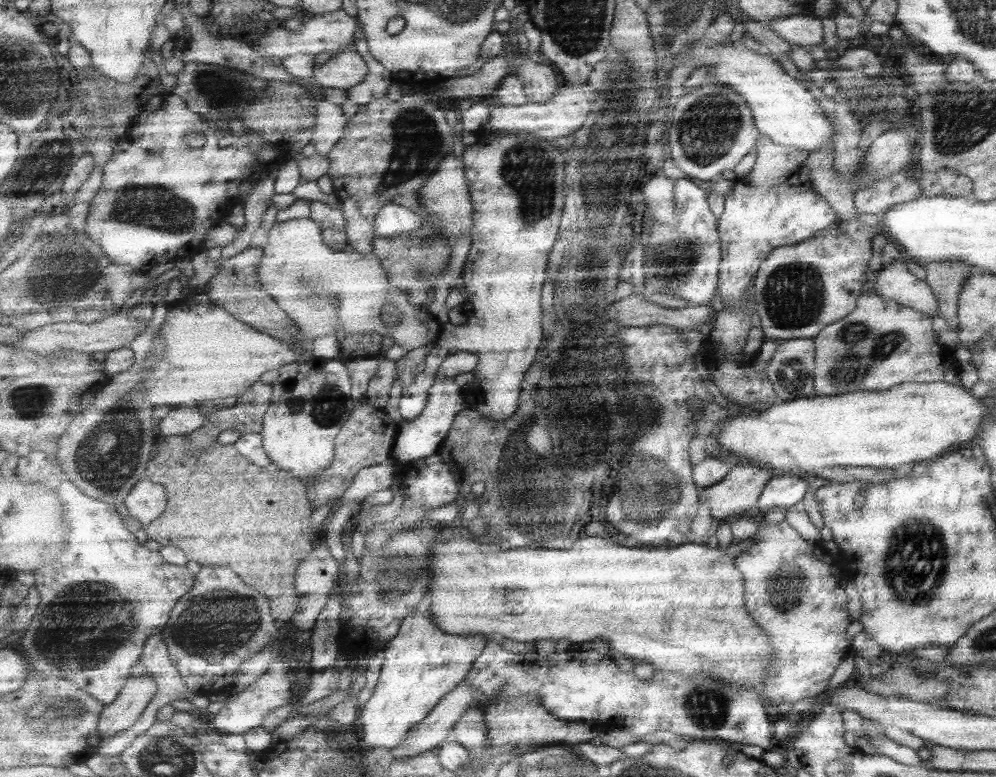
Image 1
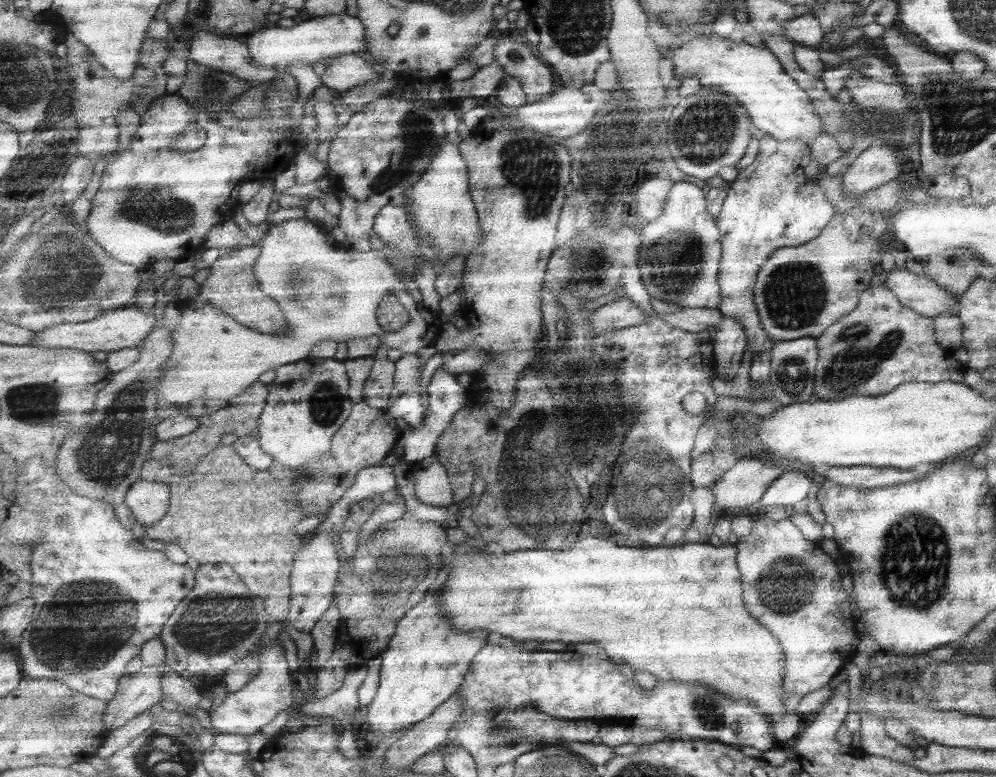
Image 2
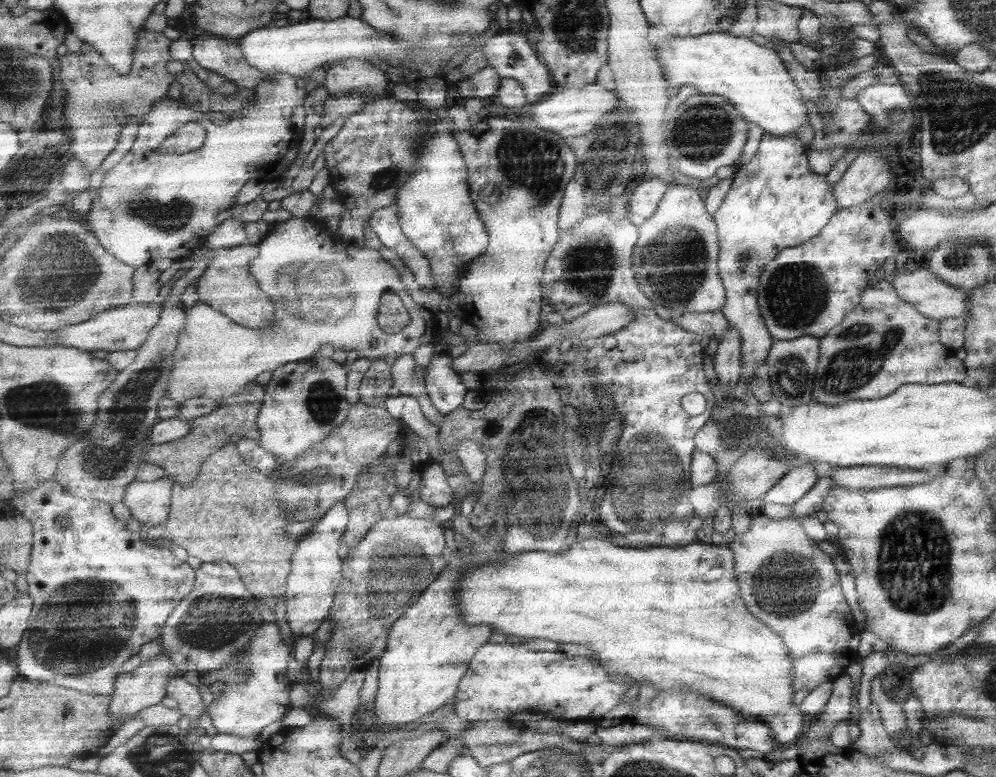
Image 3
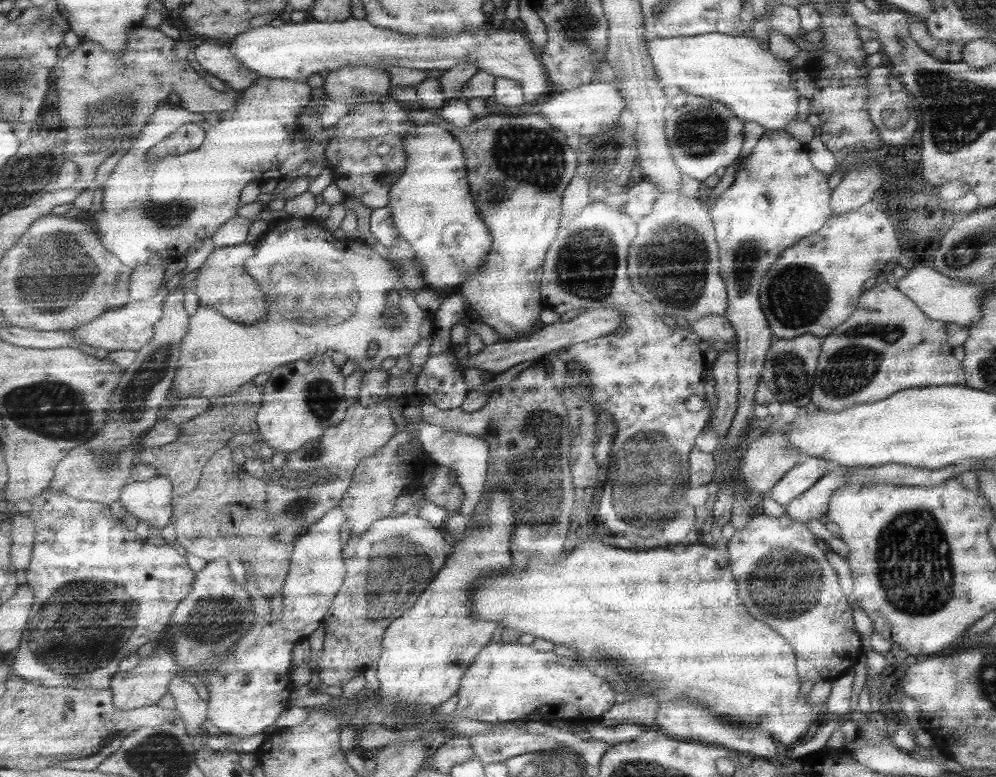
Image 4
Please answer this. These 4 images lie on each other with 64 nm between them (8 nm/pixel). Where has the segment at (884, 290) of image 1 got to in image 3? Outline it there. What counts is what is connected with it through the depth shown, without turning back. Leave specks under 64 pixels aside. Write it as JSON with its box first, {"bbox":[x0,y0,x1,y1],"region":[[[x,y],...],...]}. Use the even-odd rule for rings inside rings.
{"bbox":[891,270,967,322],"region":[[[929,270],[893,272],[891,280],[893,290],[899,294],[901,302],[913,306],[923,318],[941,322],[947,318],[963,320],[965,314],[965,298],[967,294],[947,286]]]}

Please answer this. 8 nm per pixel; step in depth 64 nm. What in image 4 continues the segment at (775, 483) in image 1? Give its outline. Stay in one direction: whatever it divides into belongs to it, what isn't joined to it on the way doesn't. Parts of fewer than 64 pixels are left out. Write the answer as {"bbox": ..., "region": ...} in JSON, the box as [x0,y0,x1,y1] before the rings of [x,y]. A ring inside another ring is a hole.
{"bbox":[763,458,831,504],"region":[[[809,458],[799,466],[793,466],[767,494],[763,494],[763,500],[775,500],[777,504],[791,504],[791,500],[799,498],[807,488],[811,488],[823,474],[823,468],[831,468],[827,460]]]}

